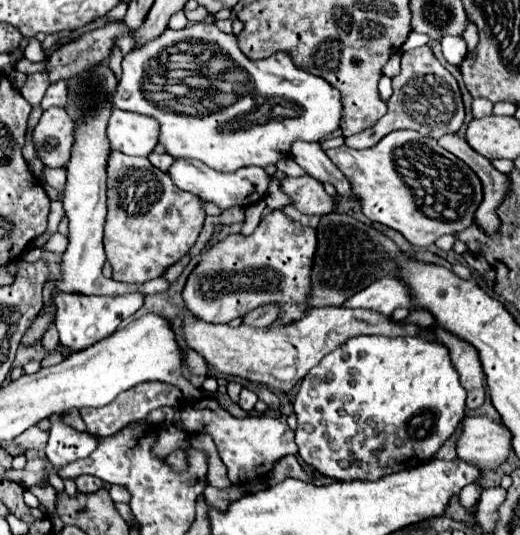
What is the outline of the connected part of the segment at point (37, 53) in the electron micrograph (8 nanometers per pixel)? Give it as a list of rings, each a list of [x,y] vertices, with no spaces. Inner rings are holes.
[[[35,37],[29,39],[29,43],[24,50],[24,56],[34,63],[41,62],[47,57],[43,52],[41,43]]]

